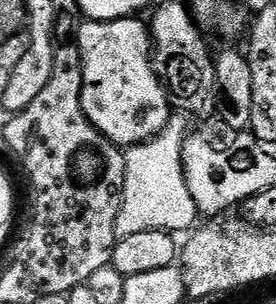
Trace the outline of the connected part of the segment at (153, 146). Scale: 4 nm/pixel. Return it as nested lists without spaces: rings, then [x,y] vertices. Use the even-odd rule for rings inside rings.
[[[174,115],[158,136],[143,144],[135,144],[125,152],[127,174],[125,196],[121,199],[117,219],[118,237],[143,234],[143,230],[188,233],[198,223],[199,213],[195,198],[191,198],[191,190],[187,190],[185,171],[181,165],[185,138],[190,131],[188,122],[190,123],[184,115]]]

